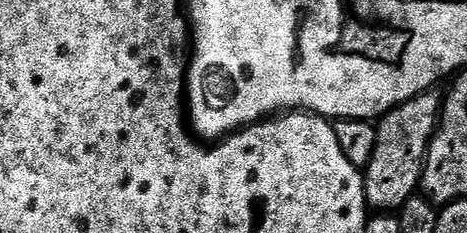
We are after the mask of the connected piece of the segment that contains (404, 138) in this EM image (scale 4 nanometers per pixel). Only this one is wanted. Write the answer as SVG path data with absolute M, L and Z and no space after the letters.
M439 90L424 91L418 97L387 111L376 123L374 157L363 172L364 198L376 213L396 213L411 195L417 194L424 177L428 143L440 122L442 95Z

